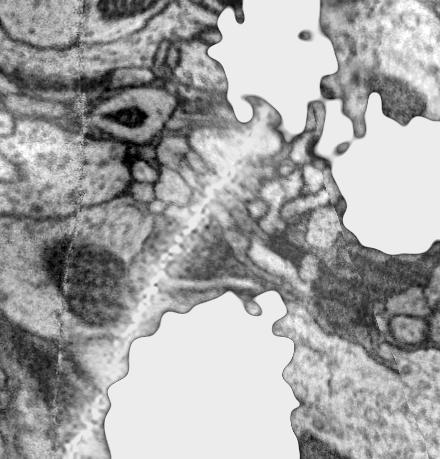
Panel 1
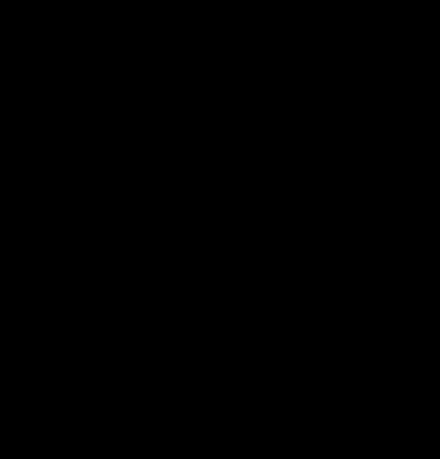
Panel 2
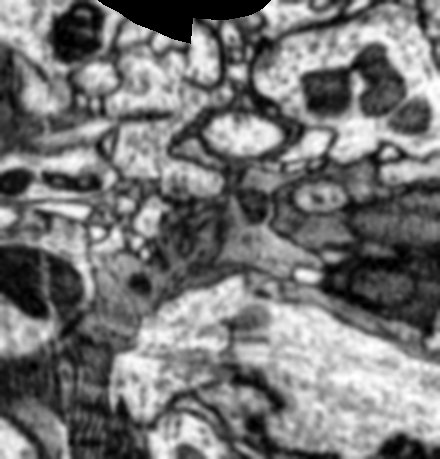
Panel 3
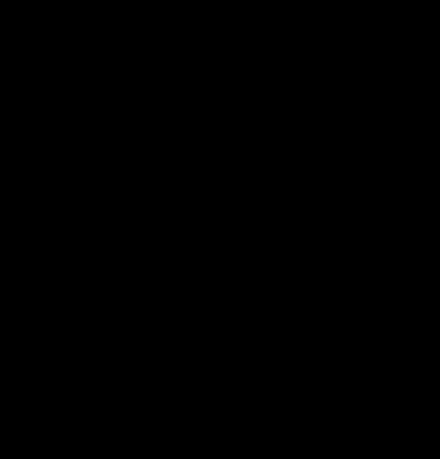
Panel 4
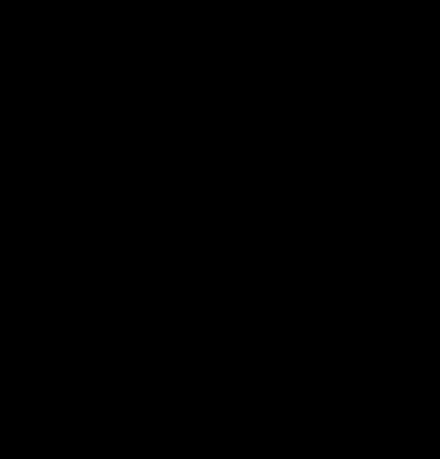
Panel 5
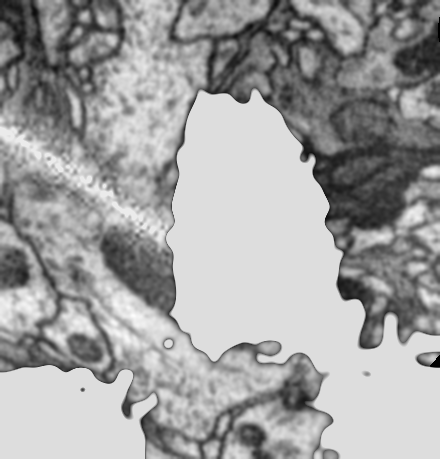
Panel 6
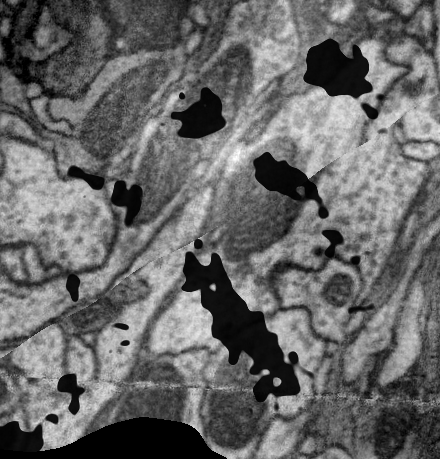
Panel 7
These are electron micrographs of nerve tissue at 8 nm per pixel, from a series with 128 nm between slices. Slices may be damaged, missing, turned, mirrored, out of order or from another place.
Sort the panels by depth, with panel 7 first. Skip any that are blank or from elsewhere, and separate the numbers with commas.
7, 6, 3, 1

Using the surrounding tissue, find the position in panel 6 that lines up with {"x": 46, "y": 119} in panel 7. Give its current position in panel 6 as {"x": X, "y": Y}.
{"x": 252, "y": 73}

